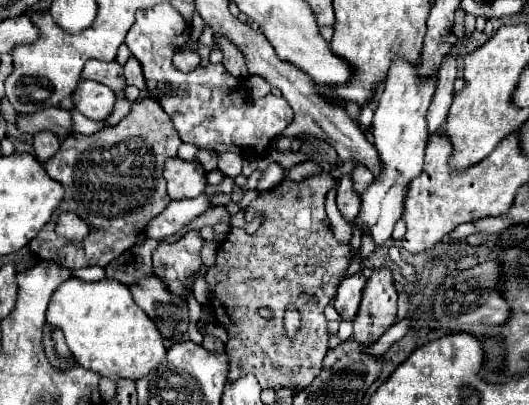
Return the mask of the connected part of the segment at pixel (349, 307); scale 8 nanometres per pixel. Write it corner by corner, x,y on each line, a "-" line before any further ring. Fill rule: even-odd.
361,273
351,275
351,277
347,277
347,279
343,279
339,283
333,307
337,309
337,313
341,315
341,319
351,321
357,315
363,287
365,287
365,277

